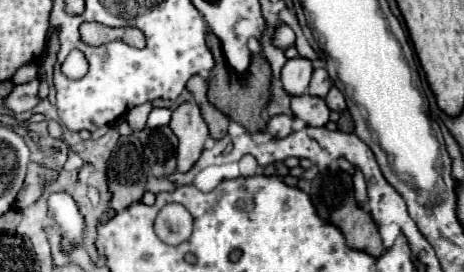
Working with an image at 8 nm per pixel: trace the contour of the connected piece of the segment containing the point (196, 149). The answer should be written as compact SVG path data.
M187 101L173 111L171 129L178 138L177 171L187 173L203 153L205 139L209 137L207 125L195 101Z

